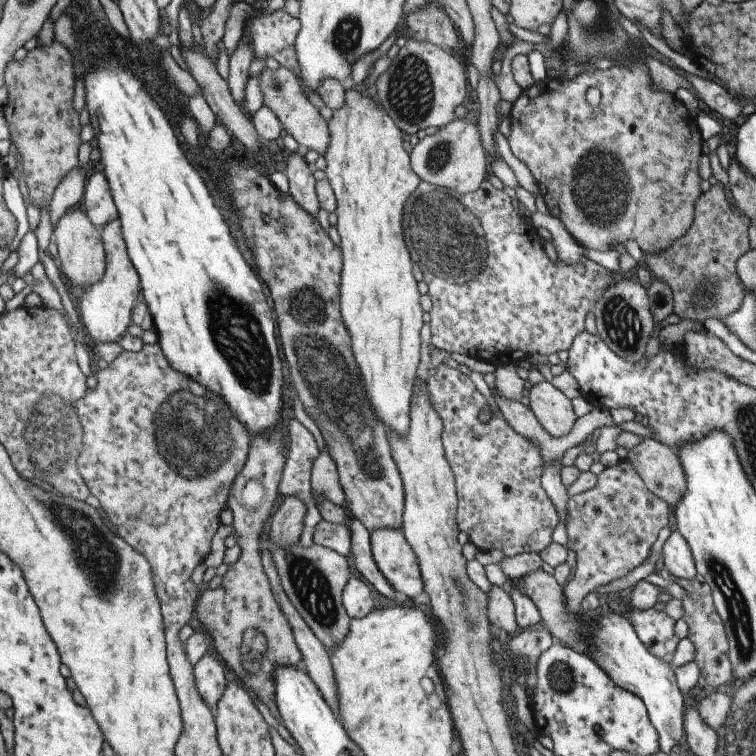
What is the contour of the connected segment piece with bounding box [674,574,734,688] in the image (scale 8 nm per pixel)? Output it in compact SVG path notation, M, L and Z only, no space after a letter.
M698 574L692 580L675 578L674 582L680 584L686 590L686 596L681 599L682 608L684 608L683 620L688 624L689 628L687 638L696 648L693 661L698 664L702 678L706 680L706 684L714 686L714 688L734 683L732 666L730 660L728 660L728 638L726 638L724 622L716 613L710 586L708 586L704 577Z

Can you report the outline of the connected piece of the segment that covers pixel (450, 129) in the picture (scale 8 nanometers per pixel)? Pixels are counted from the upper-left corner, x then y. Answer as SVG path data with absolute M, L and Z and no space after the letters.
M468 114L466 118L456 117L456 120L442 126L435 134L419 140L409 154L411 167L416 176L420 176L426 184L449 188L462 194L480 188L480 184L488 178L488 164L475 119L475 114Z

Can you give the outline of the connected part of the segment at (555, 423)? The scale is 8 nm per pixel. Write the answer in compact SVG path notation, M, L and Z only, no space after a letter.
M550 381L534 384L527 395L532 412L552 436L566 436L574 428L577 417L571 400Z

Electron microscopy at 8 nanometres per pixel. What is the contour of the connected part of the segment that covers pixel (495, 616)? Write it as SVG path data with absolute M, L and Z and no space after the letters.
M492 585L492 590L488 593L489 621L498 628L504 629L509 636L514 636L518 628L515 606L507 588L498 588Z

